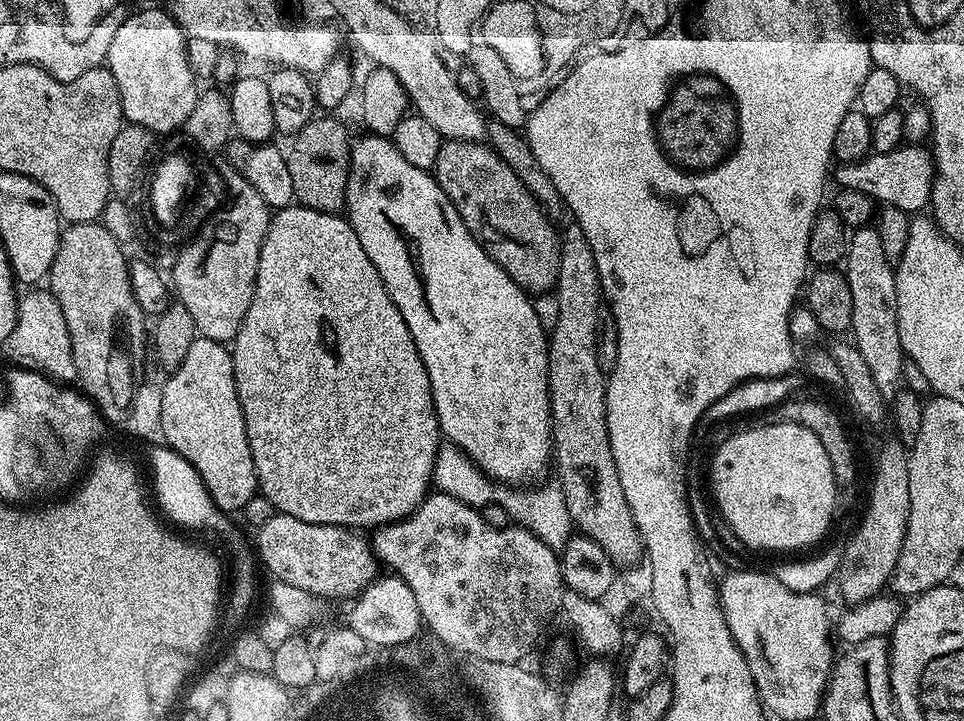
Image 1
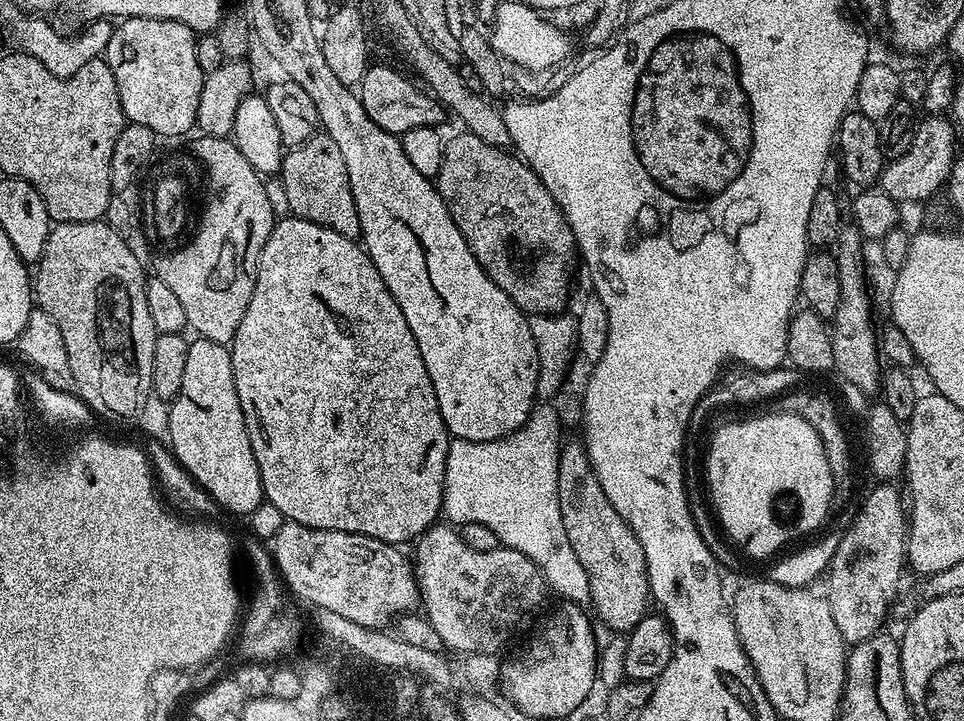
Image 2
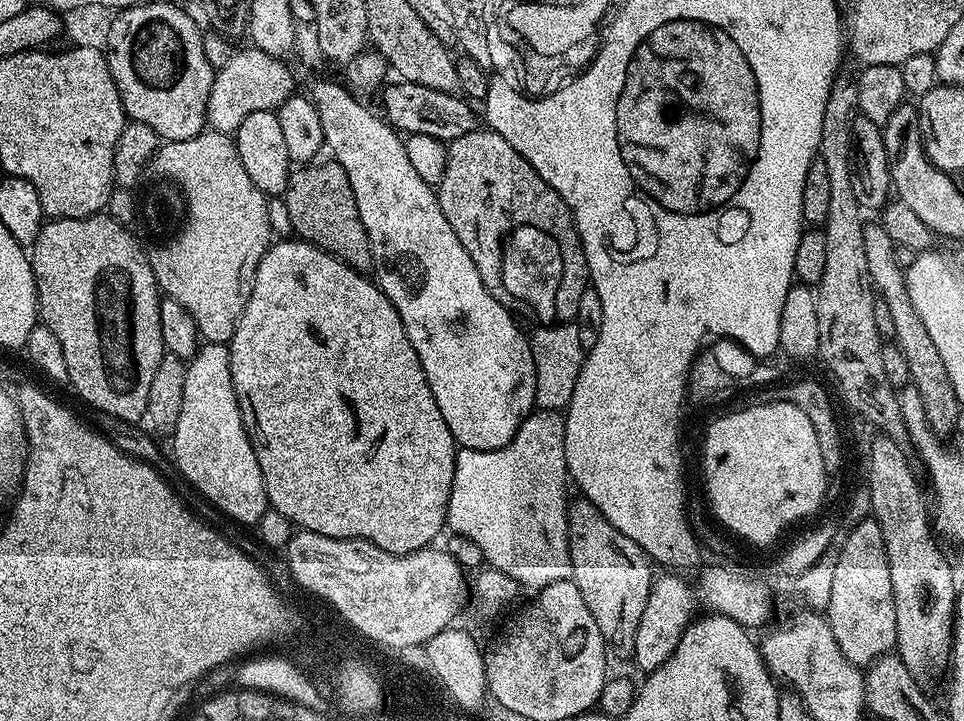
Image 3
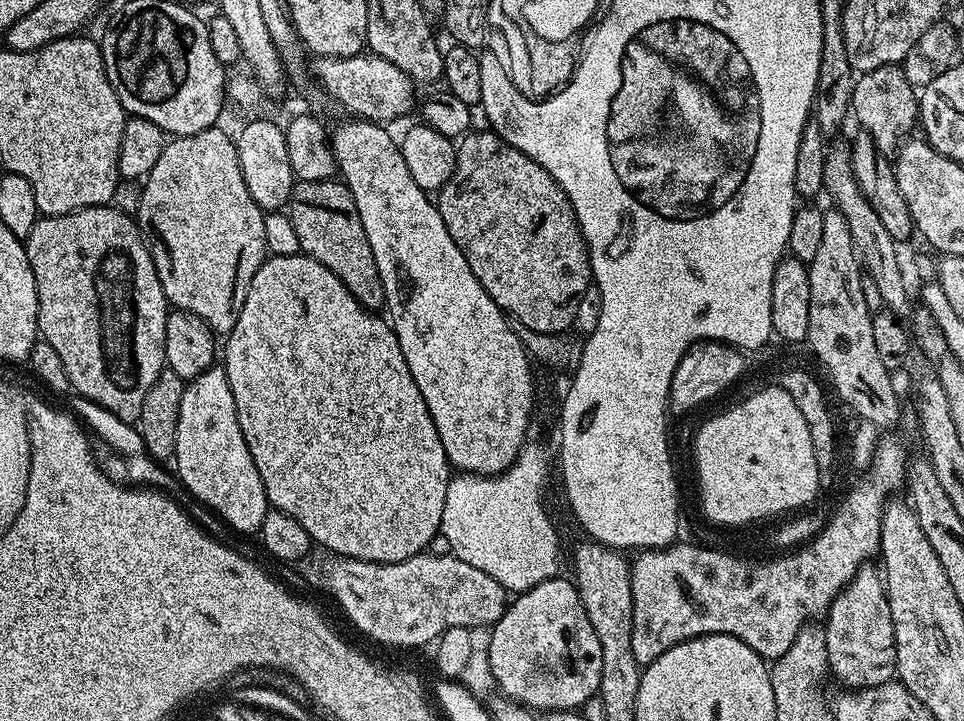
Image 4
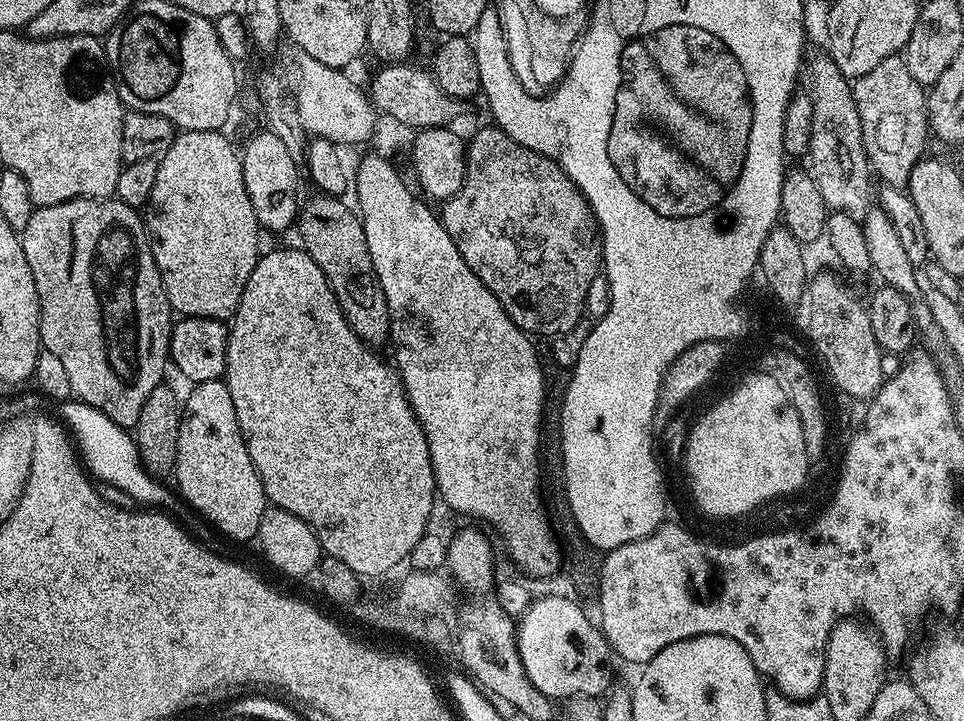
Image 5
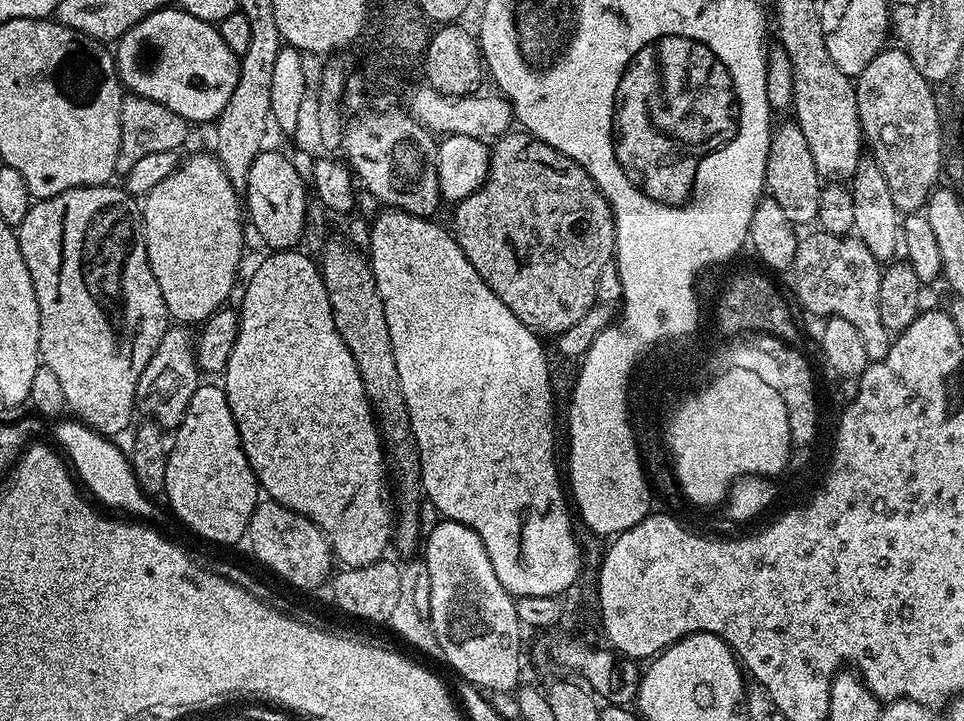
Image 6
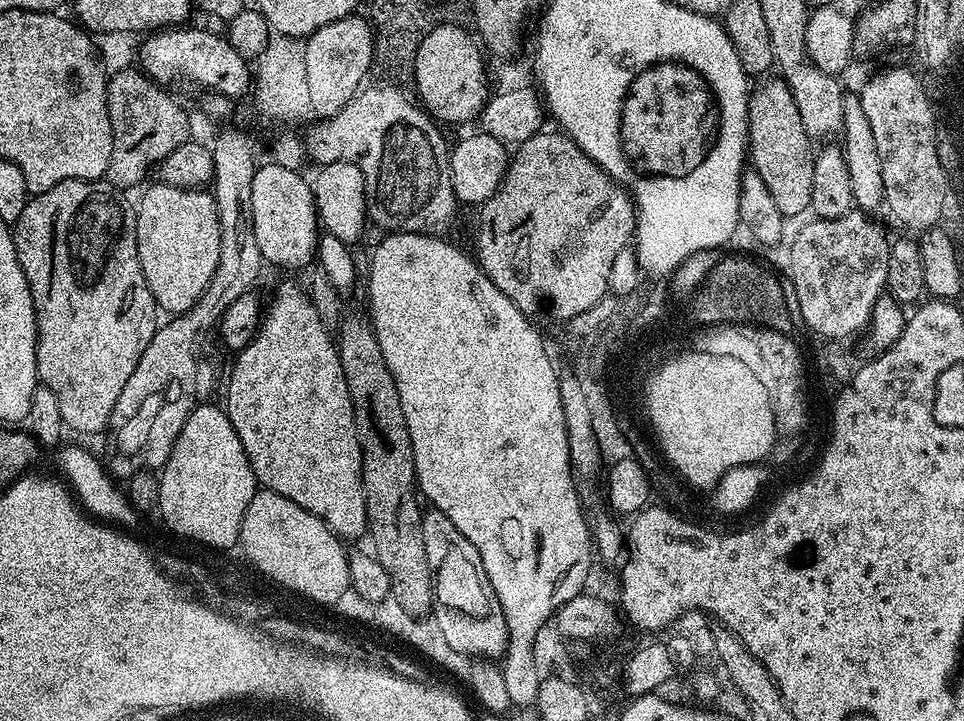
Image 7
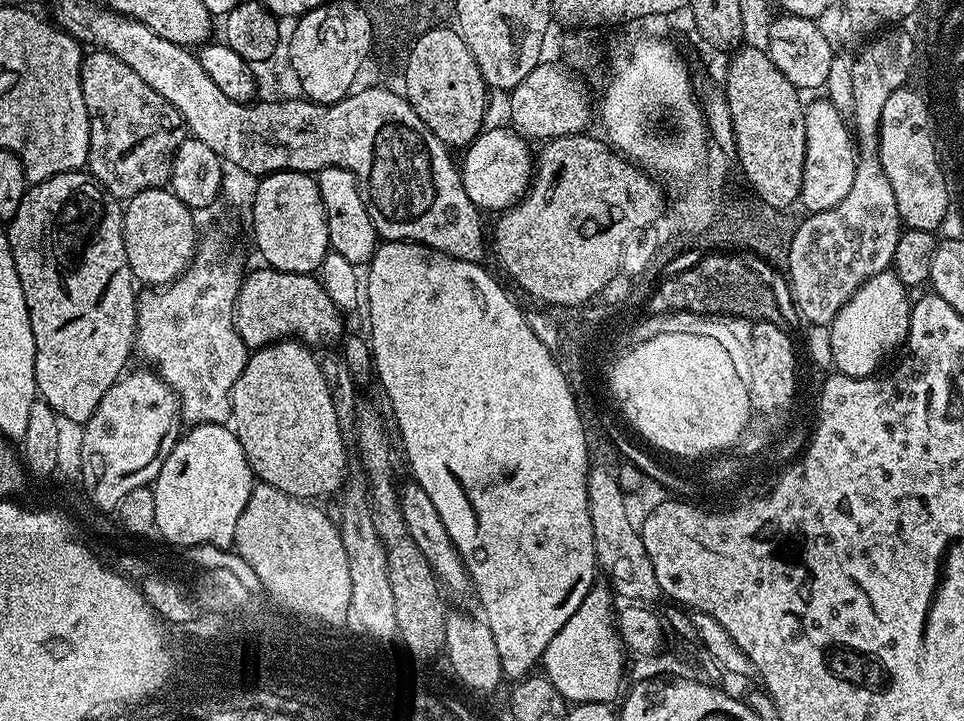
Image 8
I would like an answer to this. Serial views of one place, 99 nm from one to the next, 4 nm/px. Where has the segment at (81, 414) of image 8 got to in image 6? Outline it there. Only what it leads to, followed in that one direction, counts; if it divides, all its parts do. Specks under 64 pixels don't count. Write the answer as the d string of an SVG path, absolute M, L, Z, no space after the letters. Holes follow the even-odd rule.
M99 184L89 188L75 188L45 200L35 201L26 214L26 218L22 218L22 222L16 228L16 237L18 238L18 246L22 250L22 258L26 262L26 270L30 270L30 282L34 282L34 294L38 298L40 358L43 367L49 368L58 378L59 384L62 385L67 411L76 420L103 436L116 438L119 432L126 431L125 433L127 433L133 423L132 407L137 407L138 404L136 394L138 382L142 378L142 372L146 370L154 350L158 350L162 338L170 327L170 317L166 310L166 302L162 302L162 290L158 290L154 270L150 270L146 242L144 241L144 218L141 205L138 203L137 197L131 196L123 187L112 187L108 184Z

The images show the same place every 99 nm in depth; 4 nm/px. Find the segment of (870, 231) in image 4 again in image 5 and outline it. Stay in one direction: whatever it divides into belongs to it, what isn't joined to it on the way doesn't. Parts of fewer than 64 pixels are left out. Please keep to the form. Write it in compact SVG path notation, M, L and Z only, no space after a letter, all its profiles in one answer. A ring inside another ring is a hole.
M821 50L807 57L806 80L812 83L810 95L814 110L814 122L810 126L810 146L806 157L807 171L812 173L814 182L826 202L826 206L833 212L850 214L850 218L863 221L864 215L874 207L874 188L872 192L872 180L874 173L868 167L868 155L866 146L862 142L862 118L858 118L858 106L854 102L852 84L849 77L838 70L838 66L832 61L827 51Z

